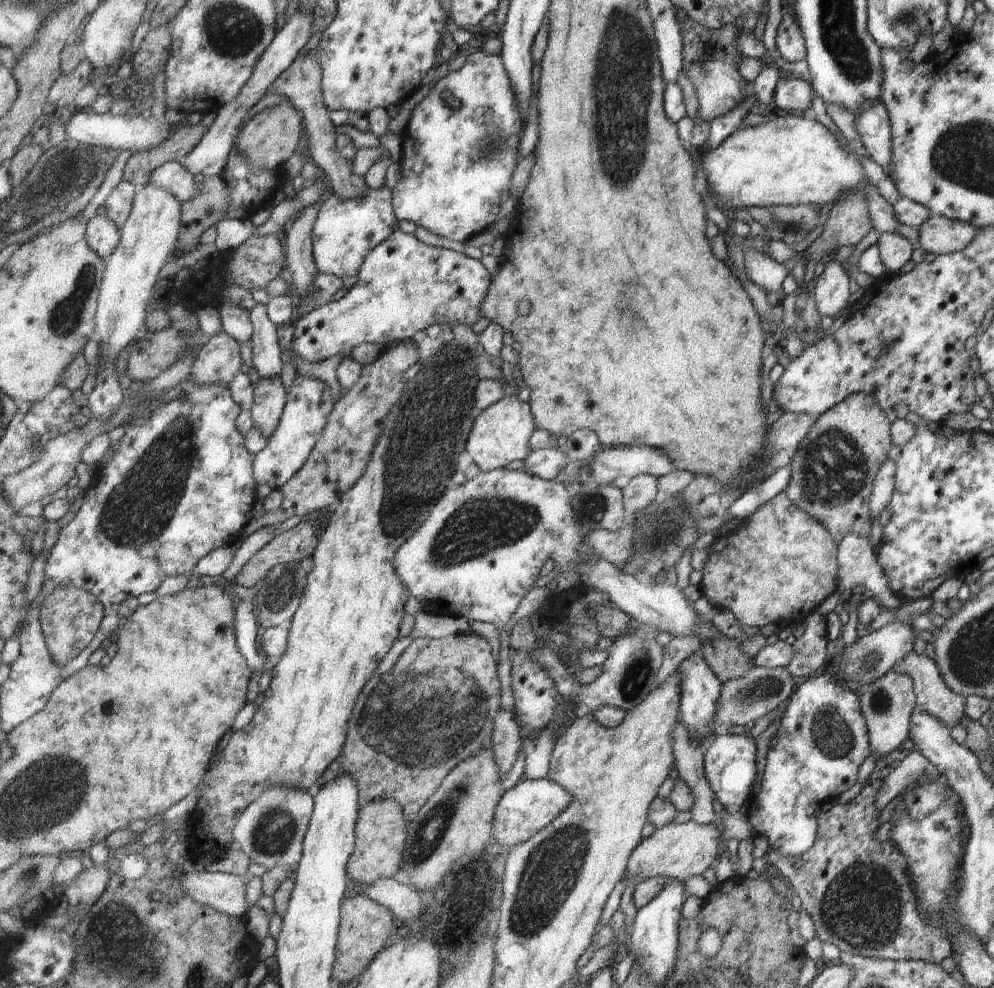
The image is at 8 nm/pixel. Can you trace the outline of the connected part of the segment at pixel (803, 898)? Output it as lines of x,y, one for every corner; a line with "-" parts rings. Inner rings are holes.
874,781
861,787
855,798
845,804
833,804
826,811
820,811
813,819
816,825
816,838
813,846
801,856
781,856
773,850
765,853
769,864
773,864
779,874
787,880
793,891
797,908
803,908
814,926
814,936
827,944
833,944
837,950
860,957
872,959
922,960
939,963
951,956
949,940
939,926
933,926
923,920
917,912
915,894
911,882
905,874
905,860
891,842
877,842
875,830
880,812
875,810
875,796
881,781

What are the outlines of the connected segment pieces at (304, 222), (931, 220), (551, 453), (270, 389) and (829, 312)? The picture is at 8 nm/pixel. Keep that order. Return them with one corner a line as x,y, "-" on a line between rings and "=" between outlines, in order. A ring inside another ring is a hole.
319,205
307,206
286,231
286,263
292,273
293,289
303,296
313,290
319,269
315,262
313,231
320,213
=
930,212
917,229
917,242
925,253
951,254
963,250
973,240
977,229
963,221
=
564,448
536,450
524,460
523,470
531,476
553,480
561,475
569,460
=
280,376
259,380
255,384
252,422
267,440
271,440
277,432
287,399
288,391
=
842,256
825,264
813,285
813,302
819,316
833,318
847,307
849,298
849,276
841,266

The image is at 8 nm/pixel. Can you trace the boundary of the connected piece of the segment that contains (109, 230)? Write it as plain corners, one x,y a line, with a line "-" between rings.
94,216
88,221
85,240
87,240
89,248
95,250
101,258
108,260
115,252
115,248
119,246
120,228
117,228
108,216

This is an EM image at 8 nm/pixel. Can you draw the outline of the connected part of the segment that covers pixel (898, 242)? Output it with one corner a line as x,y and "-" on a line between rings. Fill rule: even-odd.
881,233
876,241
878,255
887,273
898,273
911,258
911,244
905,237
897,233

